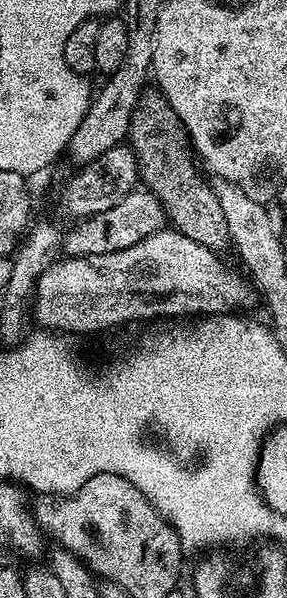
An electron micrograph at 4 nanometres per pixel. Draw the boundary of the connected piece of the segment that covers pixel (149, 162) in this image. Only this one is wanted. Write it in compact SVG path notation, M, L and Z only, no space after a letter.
M147 91L138 101L128 144L136 155L141 184L160 199L169 224L192 239L192 243L200 243L216 254L225 254L225 249L229 250L232 244L220 202L211 189L211 182L202 178L186 129L161 91Z

